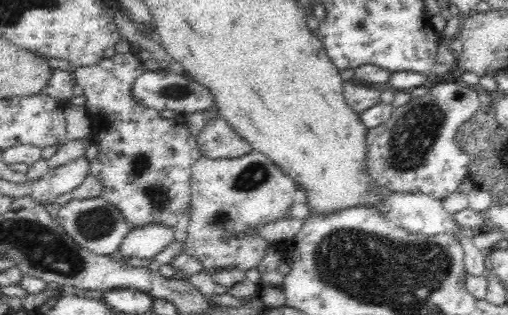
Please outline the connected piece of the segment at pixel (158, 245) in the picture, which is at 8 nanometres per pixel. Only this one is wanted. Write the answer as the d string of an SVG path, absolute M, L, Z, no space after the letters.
M161 223L132 228L123 238L119 250L124 258L153 258L175 240L175 230L179 226L169 227Z

